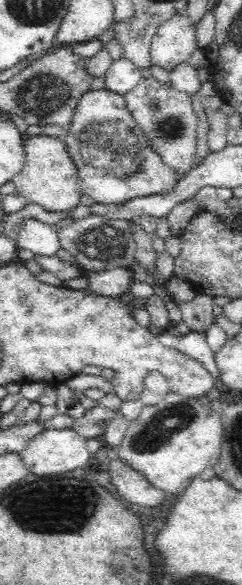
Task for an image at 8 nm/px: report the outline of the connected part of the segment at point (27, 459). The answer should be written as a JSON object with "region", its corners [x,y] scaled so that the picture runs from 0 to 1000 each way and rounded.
{"region":[[[293,732],[186,733],[112,757],[83,783],[140,812],[335,805],[372,783],[351,756],[355,750]]]}

